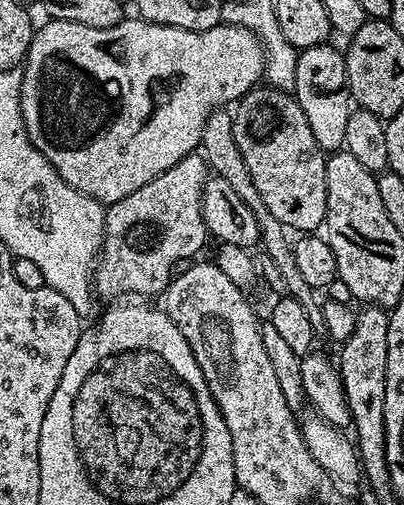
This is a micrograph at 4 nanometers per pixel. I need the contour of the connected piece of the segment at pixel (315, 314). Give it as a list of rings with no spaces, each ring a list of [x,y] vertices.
[[[220,108],[212,110],[211,115],[205,120],[205,126],[201,132],[201,140],[199,141],[201,153],[204,161],[207,163],[210,171],[216,176],[221,177],[228,184],[229,188],[233,189],[245,206],[253,212],[254,219],[258,224],[259,244],[263,246],[267,255],[266,259],[274,265],[275,268],[280,269],[281,278],[285,282],[287,294],[295,298],[299,304],[304,308],[309,317],[309,324],[313,324],[313,328],[319,332],[324,329],[323,325],[323,308],[322,303],[317,300],[314,287],[311,287],[305,281],[305,276],[298,271],[297,262],[295,258],[294,245],[287,238],[286,227],[280,224],[269,208],[265,207],[264,200],[261,199],[260,192],[257,191],[256,184],[249,173],[249,168],[245,165],[244,157],[241,156],[241,150],[237,148],[237,140],[233,136],[233,118],[226,109]]]

